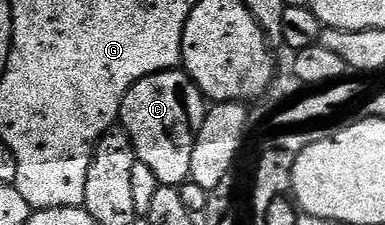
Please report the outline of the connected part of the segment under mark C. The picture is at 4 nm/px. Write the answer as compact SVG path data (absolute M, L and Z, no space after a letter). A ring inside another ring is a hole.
M174 68L138 82L125 95L118 121L132 140L137 161L146 163L161 185L179 187L190 178L190 158L194 156L197 130L194 122L205 109L206 98L192 78L179 68Z

